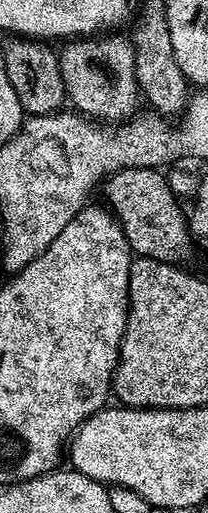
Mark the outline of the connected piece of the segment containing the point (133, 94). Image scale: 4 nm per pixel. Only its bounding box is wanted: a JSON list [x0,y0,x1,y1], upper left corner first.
[58,36,140,124]

